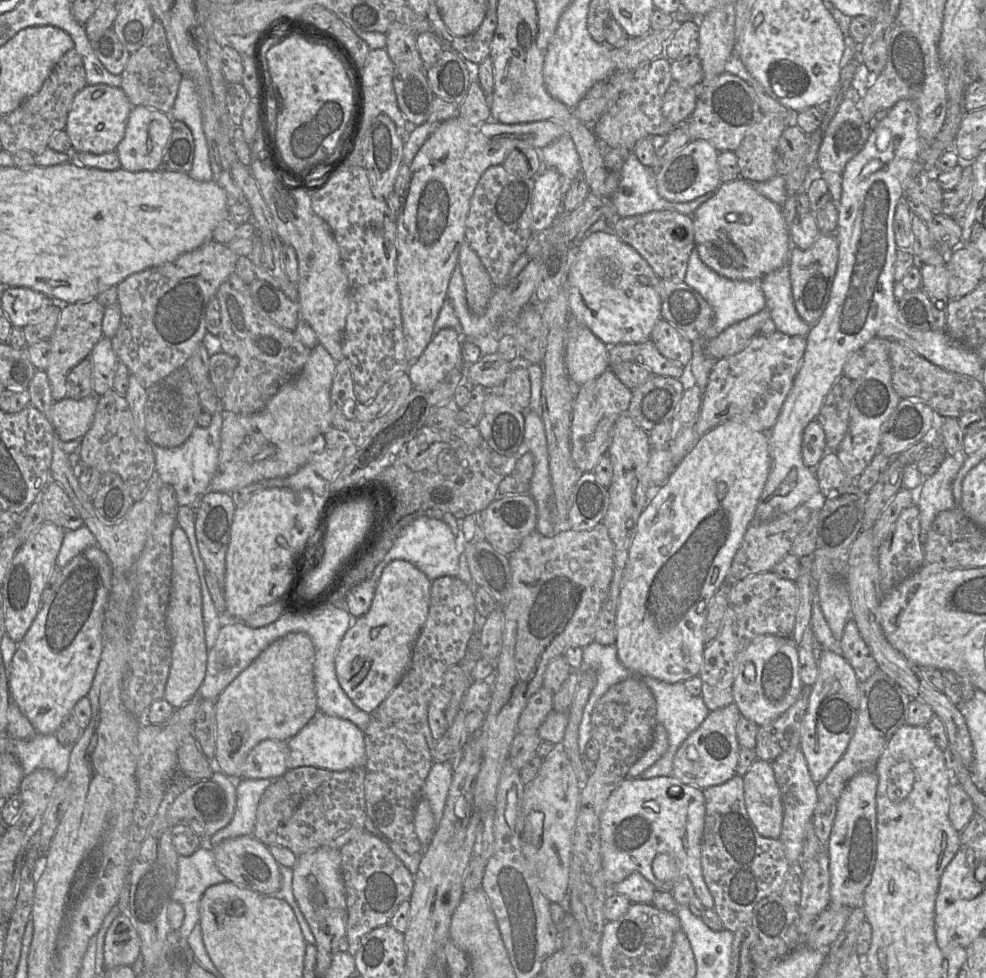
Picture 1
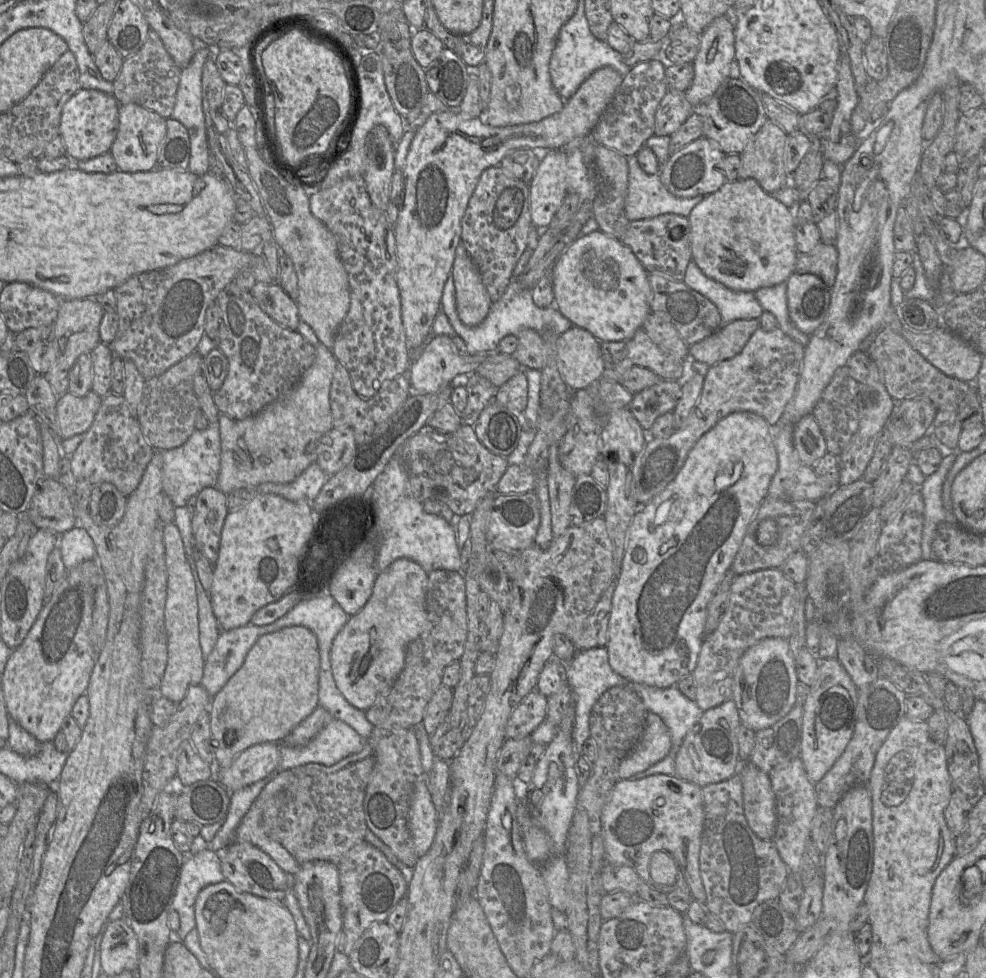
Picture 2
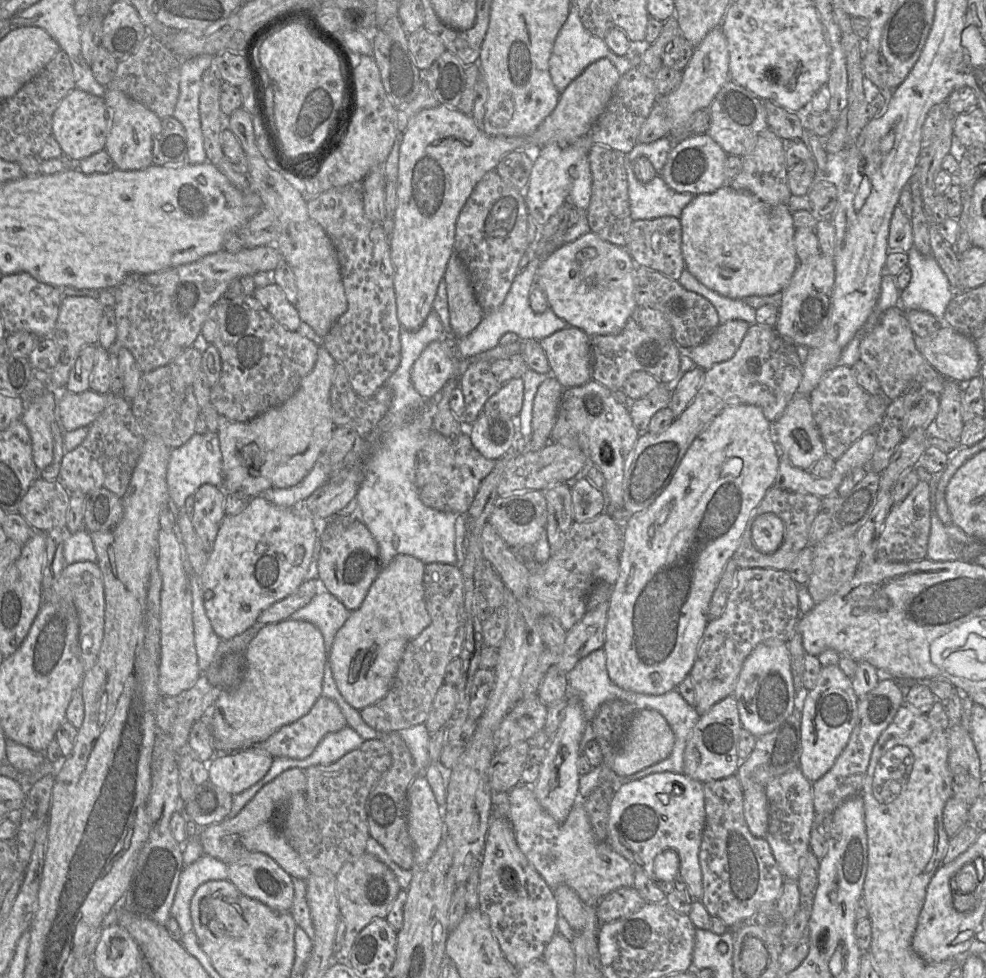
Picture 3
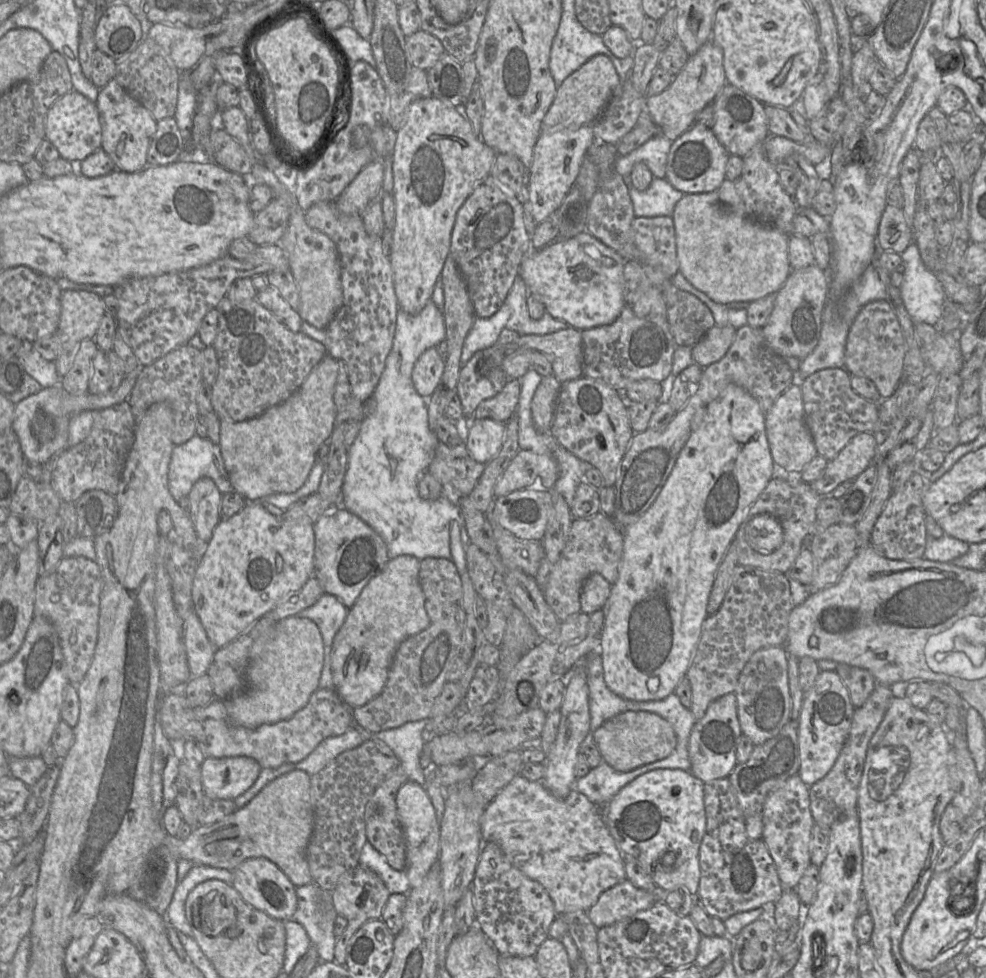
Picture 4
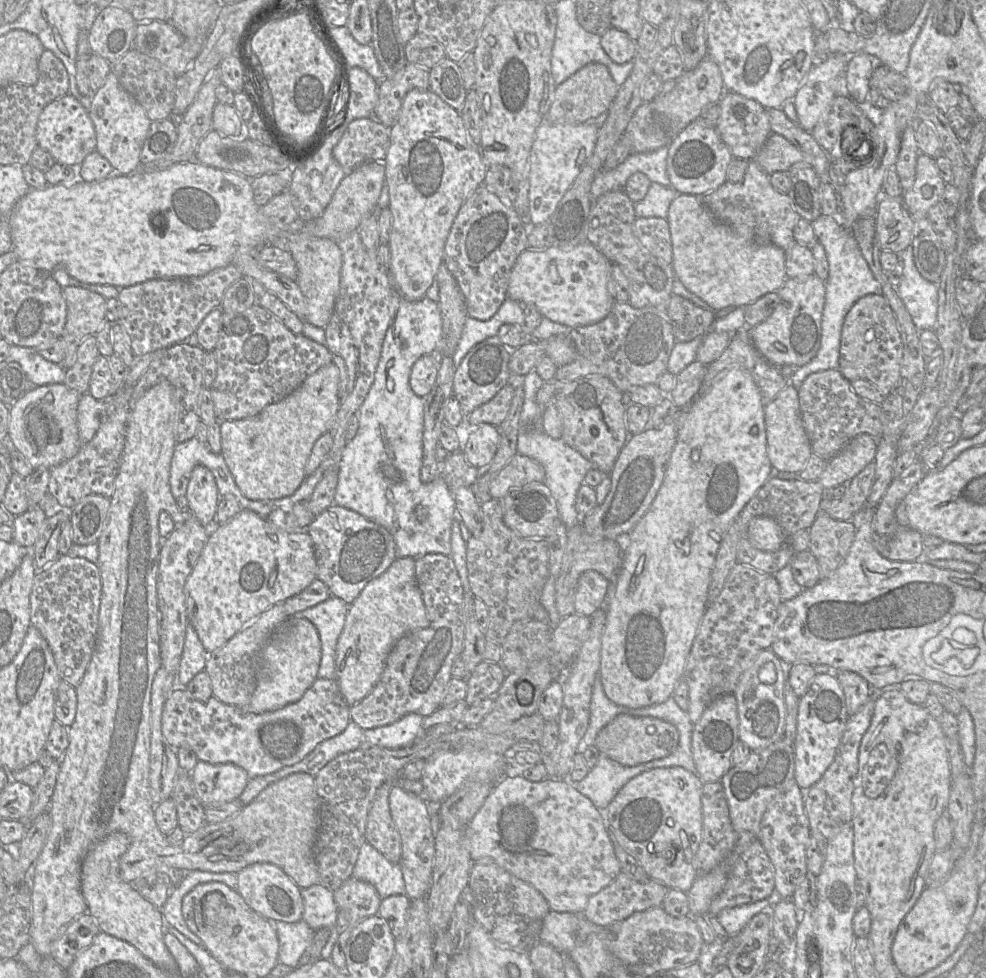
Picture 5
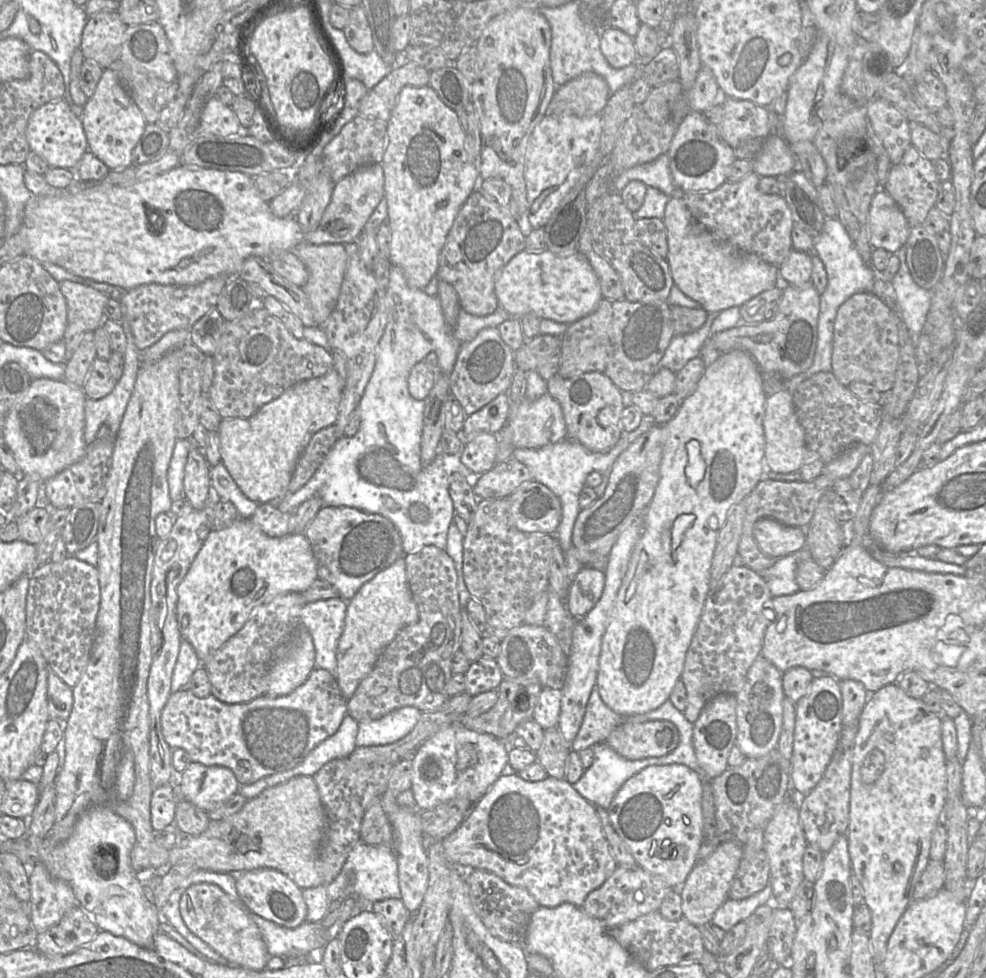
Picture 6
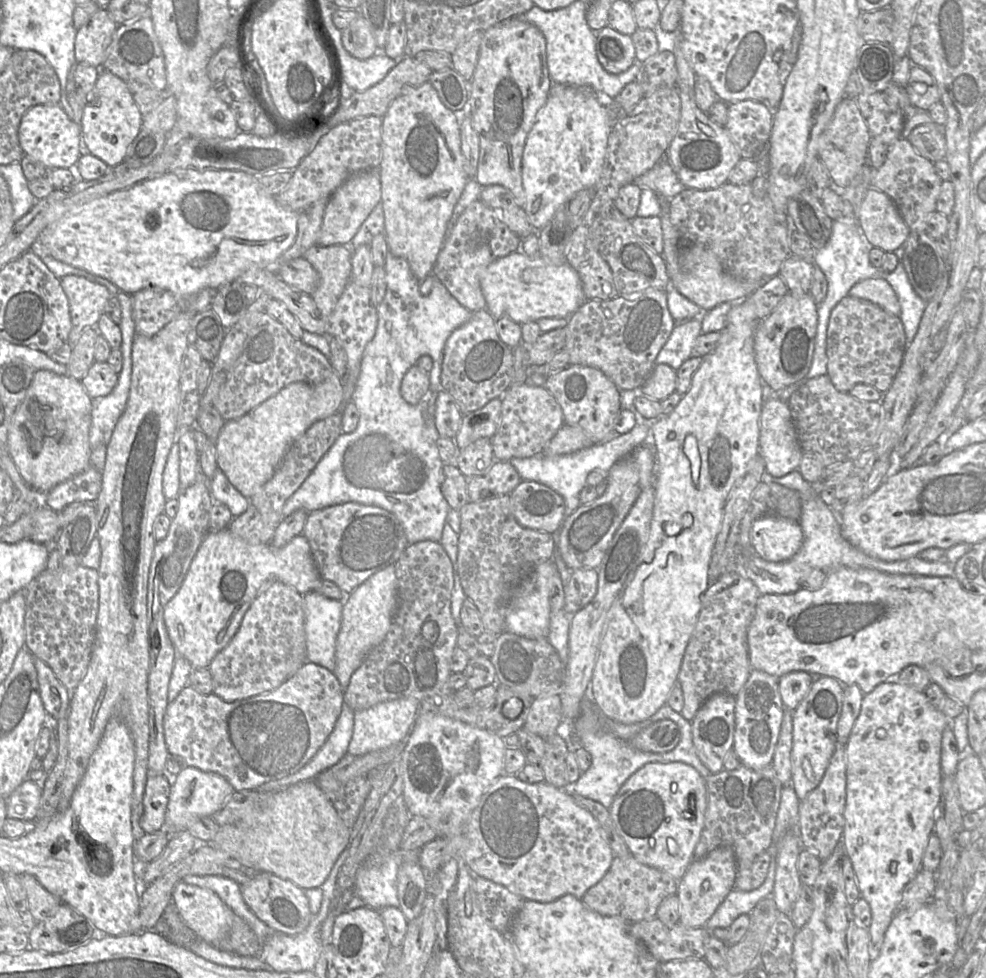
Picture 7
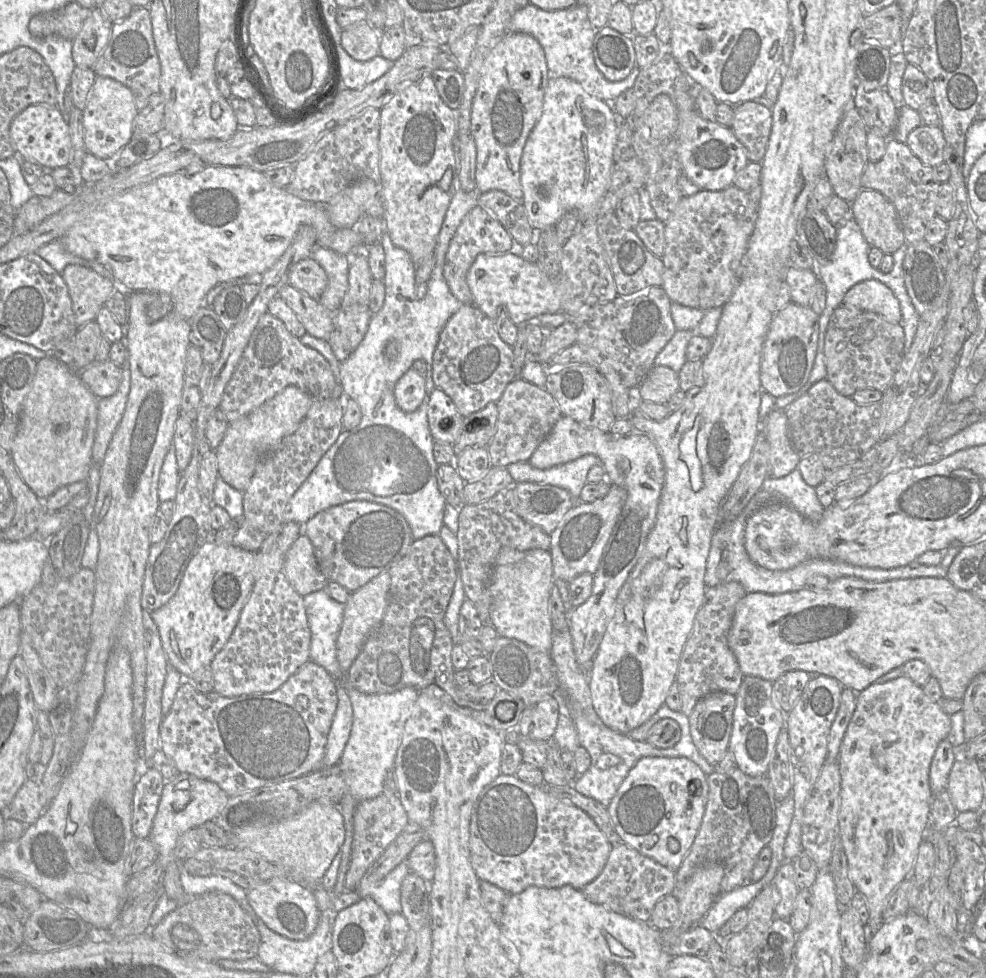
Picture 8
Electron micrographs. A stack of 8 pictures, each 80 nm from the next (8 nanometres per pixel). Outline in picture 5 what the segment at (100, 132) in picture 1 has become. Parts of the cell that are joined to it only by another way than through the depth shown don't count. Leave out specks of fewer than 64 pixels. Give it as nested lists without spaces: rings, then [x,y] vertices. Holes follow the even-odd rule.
[[[69,93],[50,102],[41,112],[36,129],[38,146],[63,165],[81,164],[85,157],[96,151],[96,133],[88,110]]]

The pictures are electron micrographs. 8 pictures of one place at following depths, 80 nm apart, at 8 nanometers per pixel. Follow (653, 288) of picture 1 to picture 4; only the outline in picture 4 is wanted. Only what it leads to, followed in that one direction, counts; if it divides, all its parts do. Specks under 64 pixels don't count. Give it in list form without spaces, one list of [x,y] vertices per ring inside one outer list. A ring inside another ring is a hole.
[[[586,230],[571,239],[552,242],[539,250],[531,249],[522,259],[518,275],[525,282],[528,295],[535,295],[544,304],[546,312],[564,321],[569,327],[582,331],[612,324],[620,315],[626,305],[623,298],[626,263],[615,250],[604,245]]]

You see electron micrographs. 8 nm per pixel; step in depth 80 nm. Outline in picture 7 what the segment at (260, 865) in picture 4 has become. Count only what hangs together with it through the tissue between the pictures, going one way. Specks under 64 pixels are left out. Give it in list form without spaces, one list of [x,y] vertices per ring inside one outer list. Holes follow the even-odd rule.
[[[258,872],[250,881],[240,886],[247,906],[272,930],[286,935],[297,935],[309,925],[313,915],[308,899],[304,890],[293,882],[272,873]]]

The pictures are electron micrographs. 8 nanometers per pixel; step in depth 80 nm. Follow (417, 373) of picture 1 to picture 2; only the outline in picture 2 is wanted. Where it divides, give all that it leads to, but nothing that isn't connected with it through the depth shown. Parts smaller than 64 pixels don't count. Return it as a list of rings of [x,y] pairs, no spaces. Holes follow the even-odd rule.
[[[447,335],[432,336],[431,340],[426,340],[424,344],[423,351],[416,360],[411,362],[407,373],[412,390],[417,394],[435,393],[440,388],[451,384],[457,375],[469,375],[475,372],[476,368],[490,354],[460,355],[455,348],[452,338]]]

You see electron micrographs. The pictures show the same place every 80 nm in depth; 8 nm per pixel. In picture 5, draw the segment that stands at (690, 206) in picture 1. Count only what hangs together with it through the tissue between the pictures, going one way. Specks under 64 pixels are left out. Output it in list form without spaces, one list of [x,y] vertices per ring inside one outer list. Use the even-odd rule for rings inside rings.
[[[651,183],[646,196],[634,204],[636,218],[657,217],[666,219],[669,206],[680,194],[672,186]]]

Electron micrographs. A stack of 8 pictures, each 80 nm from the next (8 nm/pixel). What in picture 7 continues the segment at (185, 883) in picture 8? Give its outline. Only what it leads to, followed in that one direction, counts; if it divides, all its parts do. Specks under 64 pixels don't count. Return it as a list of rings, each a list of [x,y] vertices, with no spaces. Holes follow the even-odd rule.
[[[188,875],[182,881],[189,885],[209,889],[218,895],[236,915],[244,919],[250,926],[261,942],[261,949],[265,939],[276,932],[261,921],[247,906],[242,896],[241,886],[234,880],[217,875]]]

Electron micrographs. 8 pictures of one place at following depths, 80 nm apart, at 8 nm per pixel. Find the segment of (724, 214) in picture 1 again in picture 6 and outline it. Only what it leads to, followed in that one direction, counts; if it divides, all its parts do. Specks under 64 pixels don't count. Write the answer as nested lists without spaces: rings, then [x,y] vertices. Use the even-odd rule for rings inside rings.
[[[678,191],[665,207],[667,262],[674,284],[689,298],[699,302],[708,313],[722,311],[745,302],[782,283],[779,267],[759,256],[739,251],[699,224]]]

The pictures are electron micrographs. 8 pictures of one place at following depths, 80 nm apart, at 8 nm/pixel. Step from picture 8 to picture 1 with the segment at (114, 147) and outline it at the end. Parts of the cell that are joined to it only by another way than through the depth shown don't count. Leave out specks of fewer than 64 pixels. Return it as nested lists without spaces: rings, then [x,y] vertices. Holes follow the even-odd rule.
[[[146,106],[132,107],[123,139],[118,144],[117,153],[121,168],[129,172],[156,171],[162,163],[165,146],[172,133],[173,119],[169,114]]]

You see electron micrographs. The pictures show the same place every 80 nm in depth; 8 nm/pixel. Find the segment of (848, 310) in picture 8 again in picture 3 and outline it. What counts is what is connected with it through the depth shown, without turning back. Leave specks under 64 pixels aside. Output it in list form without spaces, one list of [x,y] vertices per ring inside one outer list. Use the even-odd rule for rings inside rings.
[[[900,301],[882,314],[874,329],[862,339],[859,352],[859,360],[874,372],[881,393],[888,400],[894,400],[909,390],[919,390],[920,387],[940,395],[949,380],[933,368],[916,348],[914,334]]]

